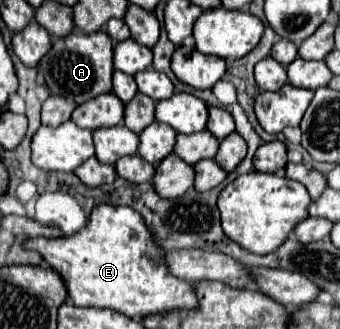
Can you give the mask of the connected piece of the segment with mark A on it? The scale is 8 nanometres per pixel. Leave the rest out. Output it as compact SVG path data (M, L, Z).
M105 31L99 33L69 33L67 37L53 39L51 49L45 53L43 61L39 61L37 71L43 75L45 85L55 95L61 95L77 105L97 97L99 93L111 91L111 75L113 75L113 43Z

